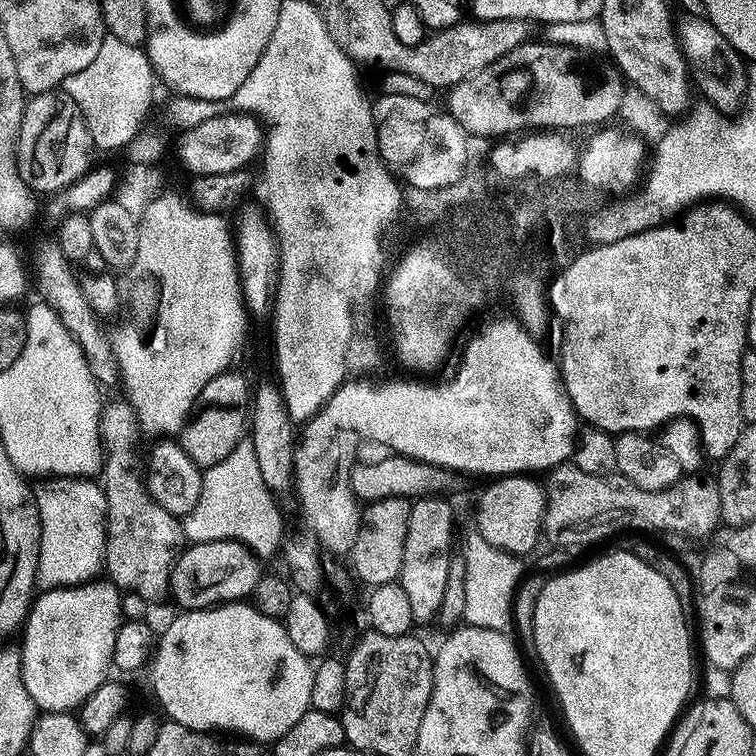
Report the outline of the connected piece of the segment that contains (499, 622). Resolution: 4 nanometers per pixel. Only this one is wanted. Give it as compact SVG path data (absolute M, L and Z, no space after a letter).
M475 530L464 540L462 551L466 558L466 606L463 623L474 628L508 632L513 627L512 599L520 581L526 575L525 561L510 552L498 550L498 546L490 546L486 538Z

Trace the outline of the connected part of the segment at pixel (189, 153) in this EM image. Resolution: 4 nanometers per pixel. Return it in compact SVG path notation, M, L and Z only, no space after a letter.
M226 112L218 118L209 118L202 126L183 129L180 140L180 160L192 176L226 174L231 177L262 152L262 125L251 114Z

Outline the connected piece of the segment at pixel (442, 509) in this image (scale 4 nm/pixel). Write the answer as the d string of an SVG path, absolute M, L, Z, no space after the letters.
M425 496L417 499L410 510L410 526L406 530L406 550L402 553L399 584L406 590L410 614L417 625L433 623L442 606L452 545L452 508L447 499Z

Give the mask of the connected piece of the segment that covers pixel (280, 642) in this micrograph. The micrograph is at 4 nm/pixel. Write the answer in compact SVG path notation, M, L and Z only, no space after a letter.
M248 602L218 604L215 608L184 610L179 614L181 616L176 616L169 622L168 629L164 633L162 631L159 633L158 643L150 661L152 692L156 695L157 702L164 707L165 713L163 712L163 715L171 723L181 724L195 732L211 733L213 730L219 730L224 734L239 734L241 737L253 742L275 742L282 738L282 734L286 734L286 730L290 730L290 726L294 726L294 722L298 722L298 718L302 718L302 714L306 714L312 708L310 690L314 686L313 661L309 657L304 656L302 650L298 650L298 646L294 646L294 642L290 642L290 634L286 634L286 630L280 620L275 620L266 614L262 614Z

